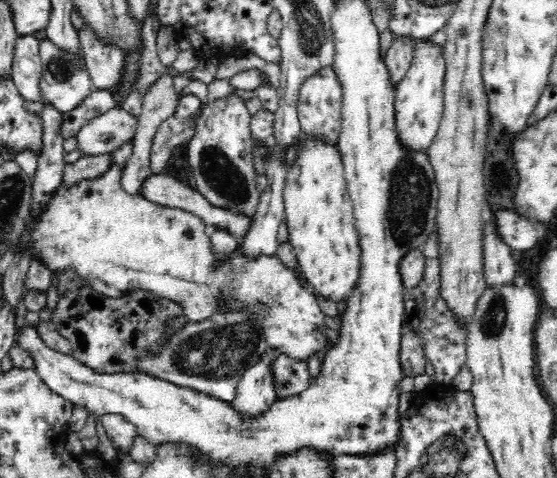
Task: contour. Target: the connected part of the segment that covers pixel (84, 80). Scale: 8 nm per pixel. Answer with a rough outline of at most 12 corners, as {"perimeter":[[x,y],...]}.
{"perimeter":[[41,36],[43,102],[72,111],[95,89],[81,47]]}

